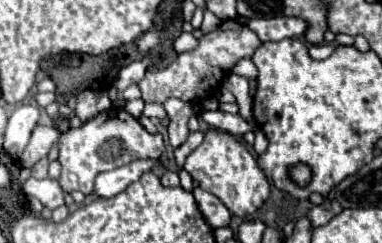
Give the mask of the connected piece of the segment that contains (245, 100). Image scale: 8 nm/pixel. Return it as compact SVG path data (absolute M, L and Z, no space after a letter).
M228 75L224 79L224 87L236 97L236 103L240 105L240 115L248 121L254 121L252 119L252 97L250 97L250 87L248 87L248 79L246 77L240 77L240 75Z

